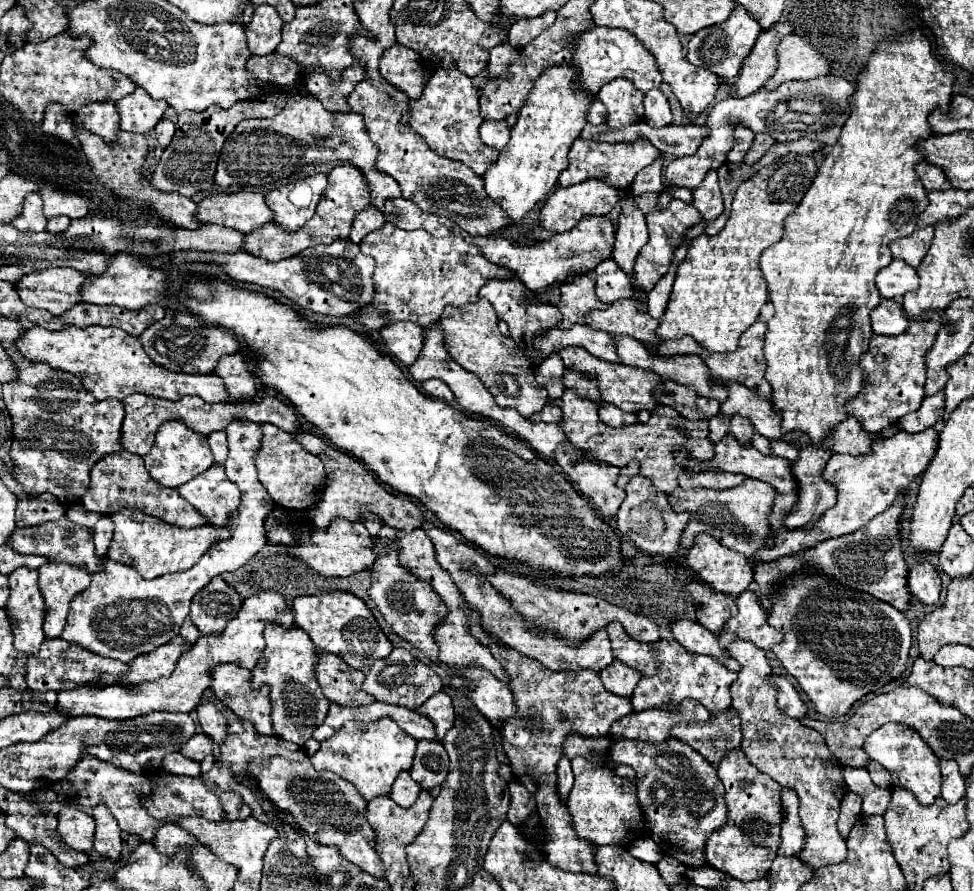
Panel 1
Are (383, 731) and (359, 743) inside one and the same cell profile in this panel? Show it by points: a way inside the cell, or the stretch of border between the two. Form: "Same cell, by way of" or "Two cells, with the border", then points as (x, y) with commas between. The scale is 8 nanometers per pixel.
Same cell, by way of (368, 746)

